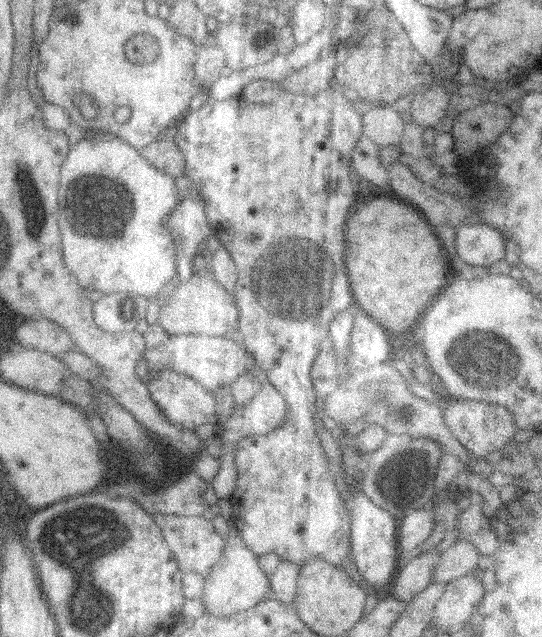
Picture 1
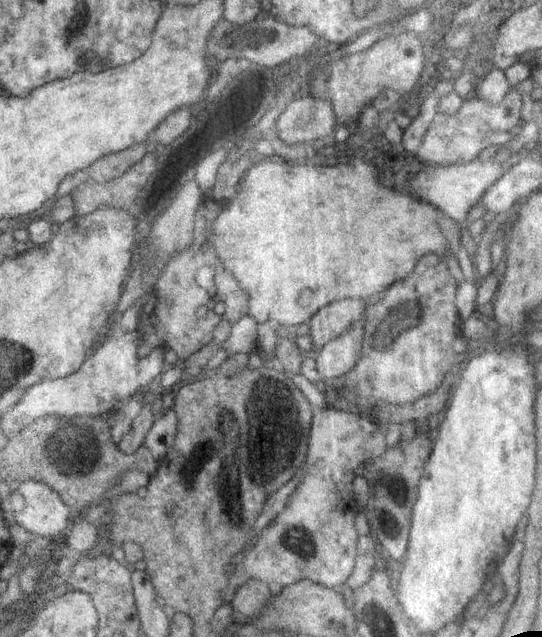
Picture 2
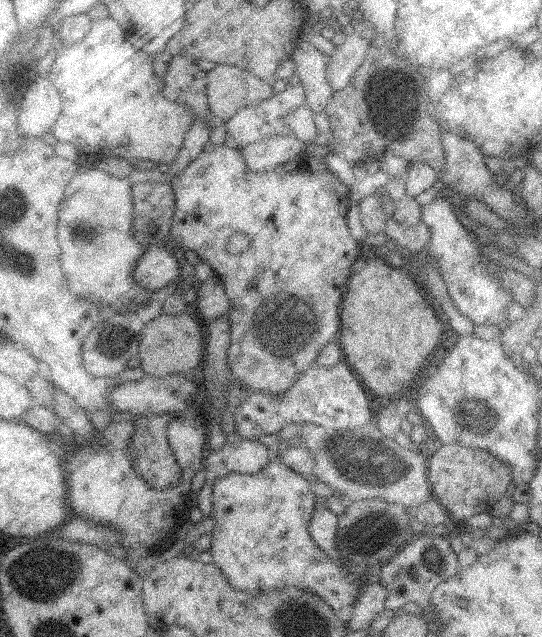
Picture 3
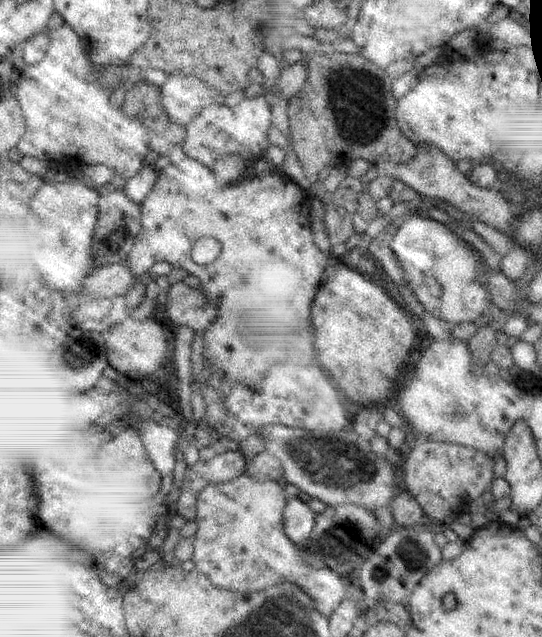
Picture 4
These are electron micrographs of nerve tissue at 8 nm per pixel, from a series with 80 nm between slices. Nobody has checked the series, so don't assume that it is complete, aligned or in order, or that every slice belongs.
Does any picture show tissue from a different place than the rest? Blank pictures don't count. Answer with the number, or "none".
2

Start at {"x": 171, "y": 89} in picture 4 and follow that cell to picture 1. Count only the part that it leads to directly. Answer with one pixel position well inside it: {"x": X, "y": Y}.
{"x": 242, "y": 45}

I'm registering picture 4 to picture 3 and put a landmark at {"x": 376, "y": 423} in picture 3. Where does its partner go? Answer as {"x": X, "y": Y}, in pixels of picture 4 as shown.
{"x": 352, "y": 425}

